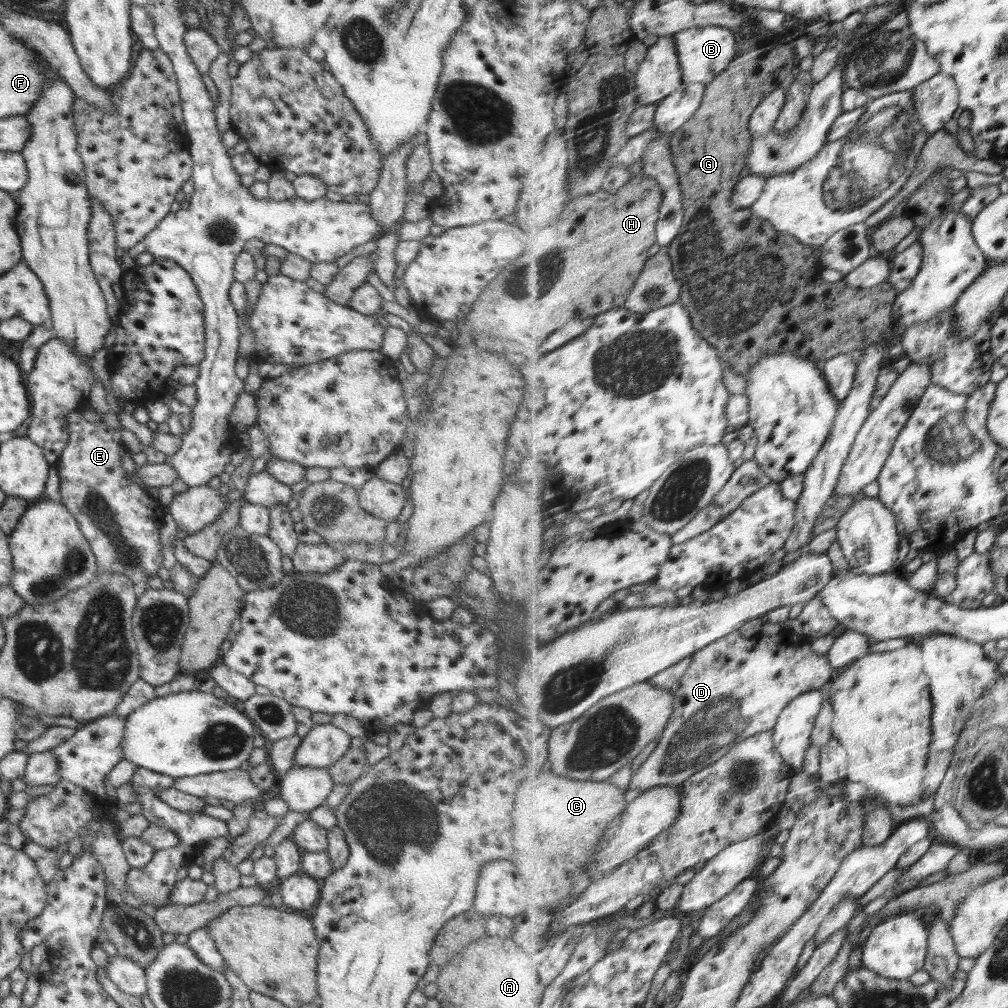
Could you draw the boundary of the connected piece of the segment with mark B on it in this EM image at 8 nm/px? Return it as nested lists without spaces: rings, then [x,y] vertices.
[[[718,25],[694,27],[679,32],[675,37],[686,84],[710,84],[714,78],[718,78],[718,74],[722,74],[736,60],[738,54],[738,40],[731,28]]]

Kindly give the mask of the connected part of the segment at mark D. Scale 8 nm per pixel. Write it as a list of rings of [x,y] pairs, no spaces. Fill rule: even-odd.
[[[737,631],[698,652],[693,657],[692,668],[682,677],[681,687],[674,692],[674,714],[670,717],[663,738],[642,767],[633,774],[628,789],[680,786],[697,772],[726,756],[737,743],[776,729],[780,715],[795,698],[813,690],[827,688],[836,678],[837,671],[834,665],[830,665],[830,652],[815,654],[811,641],[812,638],[804,634],[781,632],[775,636],[763,636],[759,633],[747,638]]]

